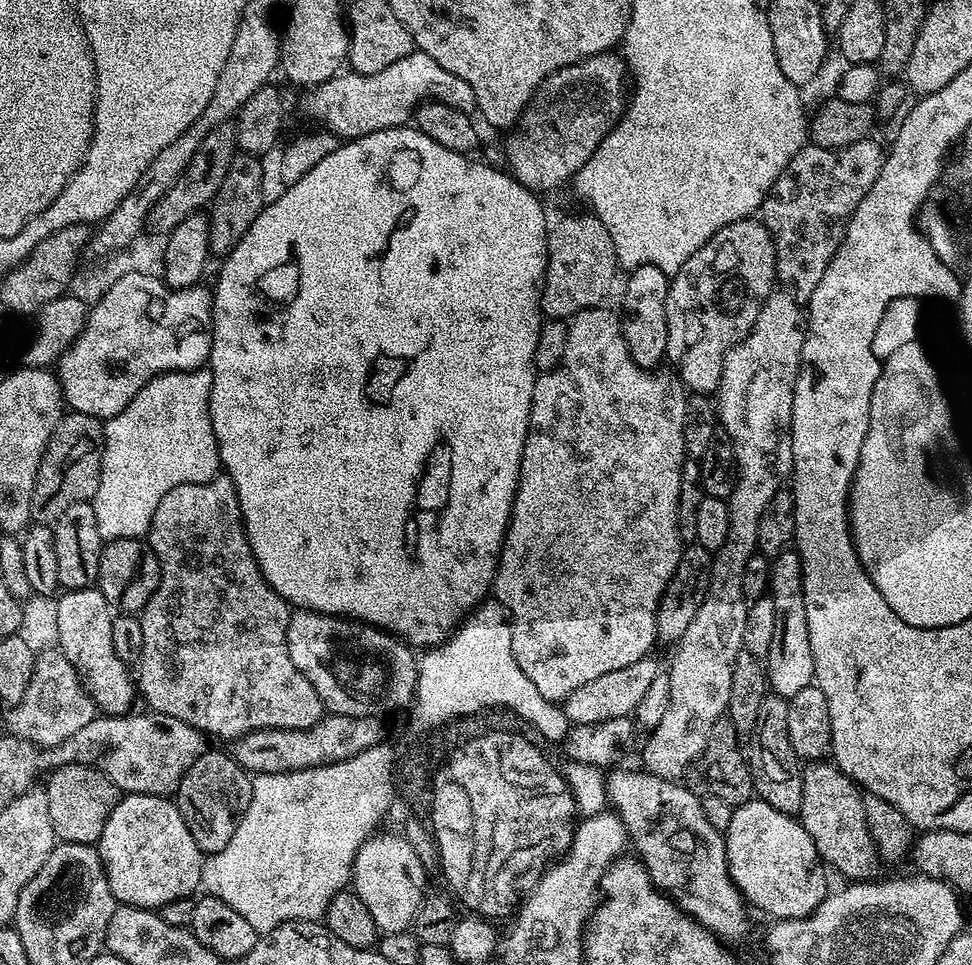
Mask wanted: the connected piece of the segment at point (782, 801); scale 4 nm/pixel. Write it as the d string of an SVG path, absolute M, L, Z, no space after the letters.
M769 694L764 697L762 707L758 709L758 718L754 718L754 730L750 733L752 752L752 783L759 799L766 801L774 810L789 814L799 813L804 795L804 768L801 757L797 756L794 746L790 746L786 718L788 700L785 697Z

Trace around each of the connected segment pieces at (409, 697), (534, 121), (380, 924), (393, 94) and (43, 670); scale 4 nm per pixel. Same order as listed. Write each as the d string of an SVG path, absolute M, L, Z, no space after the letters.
M296 610L289 615L286 630L286 646L290 654L290 662L306 674L310 686L318 690L318 698L324 703L329 713L338 715L367 716L372 707L380 700L380 695L388 688L388 704L392 708L400 708L413 703L416 695L418 656L403 640L387 633L373 624L357 622L351 618L327 616L325 612L309 612Z
M615 51L601 52L577 64L558 70L548 76L536 90L532 103L524 110L520 133L508 140L506 147L506 164L517 182L526 186L531 192L545 194L551 188L560 188L575 177L576 171L594 154L597 146L624 115L626 107L626 65Z
M395 831L379 832L369 836L358 850L350 884L356 896L366 902L366 910L370 910L370 916L381 933L407 932L426 895L426 873L418 855L403 836Z
M419 50L406 54L406 58L398 58L398 62L386 66L386 70L378 70L378 74L341 71L326 82L317 84L307 96L309 114L328 124L327 131L337 138L355 138L407 125L416 109L428 101L454 106L454 110L469 114L477 111L474 90L470 90L470 85L458 78L458 74L450 74L450 70L438 66L430 54Z
M59 650L41 651L37 655L26 694L5 712L8 712L4 716L7 735L16 736L41 750L58 746L98 715L96 704L84 689L75 666Z

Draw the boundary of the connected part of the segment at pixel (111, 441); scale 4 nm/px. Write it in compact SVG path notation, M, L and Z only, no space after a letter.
M207 367L196 368L192 372L162 372L159 376L153 376L134 394L130 406L122 410L116 416L111 416L104 425L104 457L102 458L102 470L100 471L100 481L96 496L90 503L94 506L94 514L98 518L98 530L100 531L101 541L107 542L118 538L144 538L147 537L148 527L154 518L154 510L158 510L158 502L174 490L174 486L183 484L209 484L221 471L220 451L216 445L216 439L212 433L212 423L210 422L210 394L212 393L212 373Z

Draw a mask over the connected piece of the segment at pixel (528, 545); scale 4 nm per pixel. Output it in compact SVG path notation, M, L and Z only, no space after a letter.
M608 306L598 308L587 308L582 310L576 316L571 317L568 324L568 337L566 338L566 354L562 362L553 372L545 372L537 375L536 385L534 386L534 398L532 399L532 413L528 423L528 437L522 450L522 462L520 463L520 480L516 483L516 497L512 503L512 517L508 519L508 529L504 535L504 544L500 548L500 558L496 561L496 578L494 581L494 596L500 607L506 610L510 617L512 626L513 652L514 658L518 660L518 665L522 668L522 674L534 682L535 689L539 691L542 698L553 701L563 702L567 696L578 686L586 686L586 682L594 682L594 678L602 678L602 674L610 674L610 670L622 670L622 666L630 666L630 662L638 662L644 656L649 655L653 650L652 643L657 643L658 633L656 630L656 611L660 608L660 599L664 597L666 586L674 574L674 570L680 561L682 551L682 541L680 538L680 527L678 526L678 510L680 509L680 479L682 478L682 466L686 459L684 449L684 427L690 419L689 389L685 388L683 382L675 371L660 372L661 370L649 370L640 368L634 362L630 350L626 346L624 337L624 325L621 317L616 316L608 309Z

